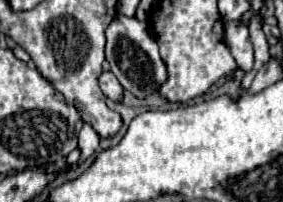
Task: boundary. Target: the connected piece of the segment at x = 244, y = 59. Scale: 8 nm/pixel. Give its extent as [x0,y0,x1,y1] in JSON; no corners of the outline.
[225,21,253,71]

